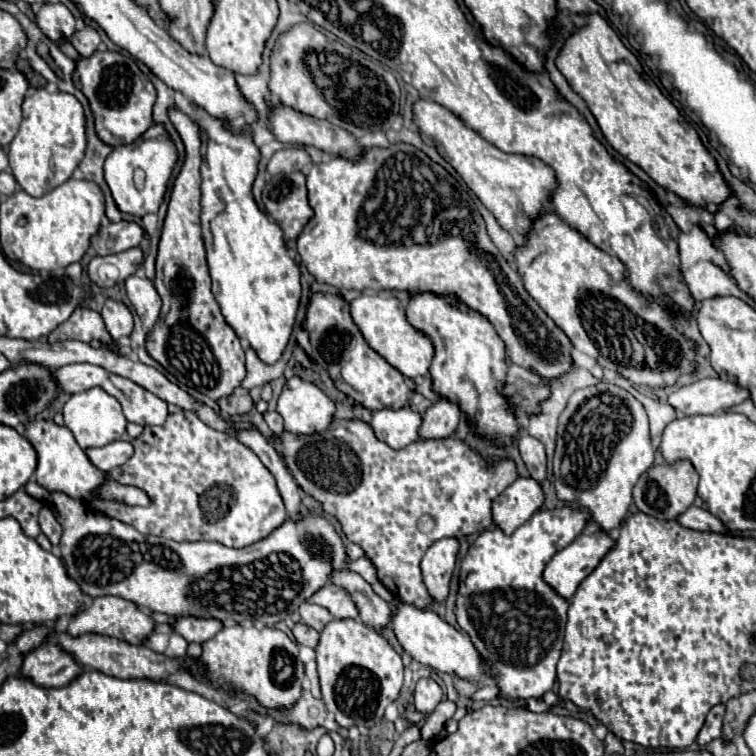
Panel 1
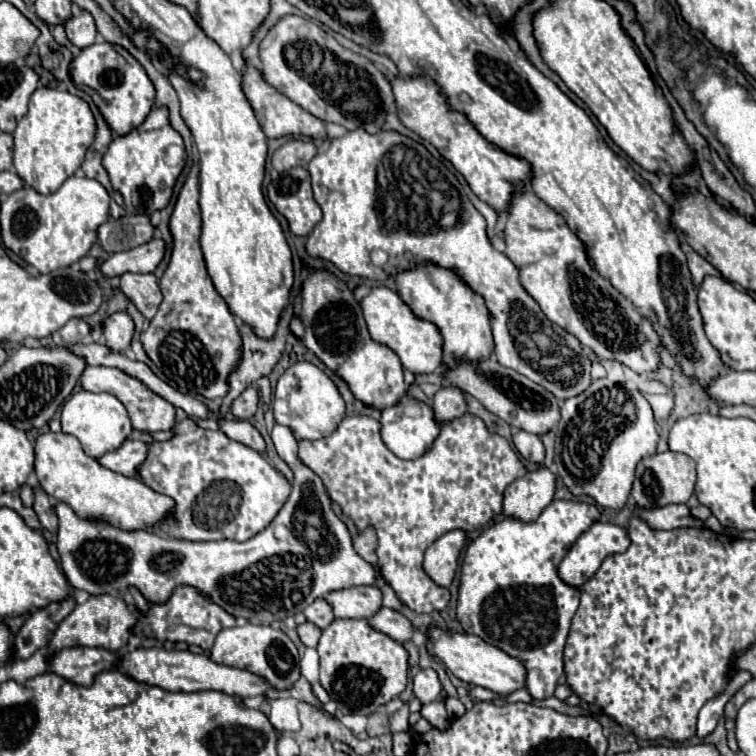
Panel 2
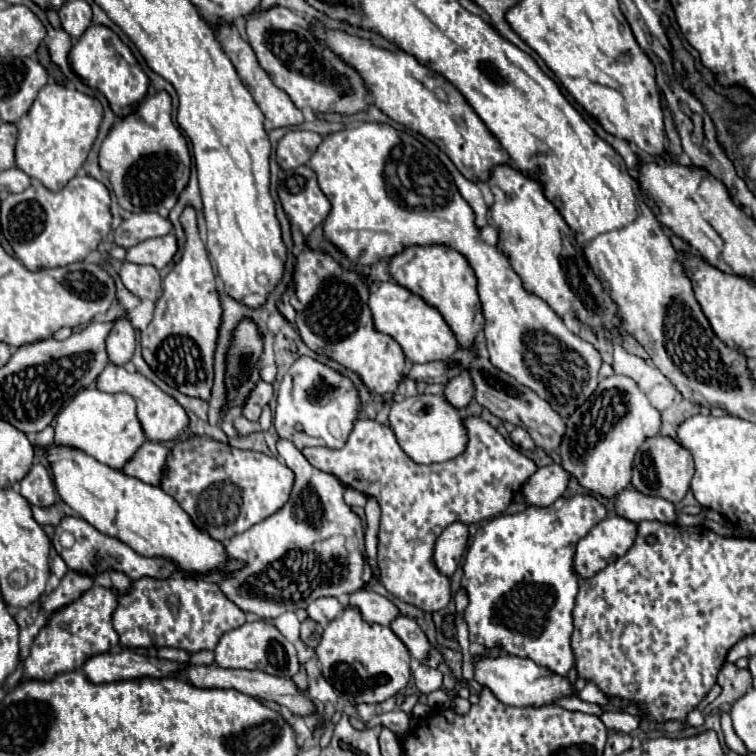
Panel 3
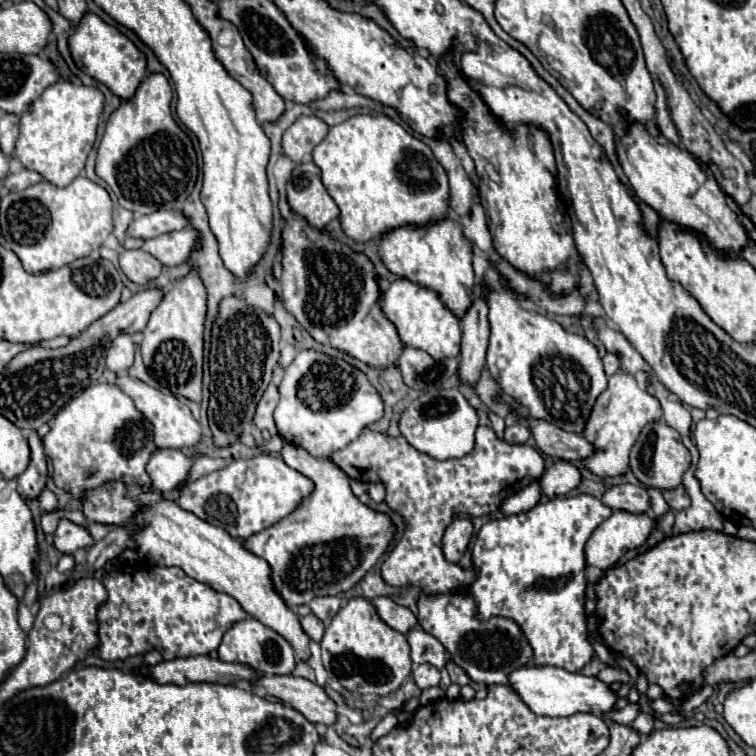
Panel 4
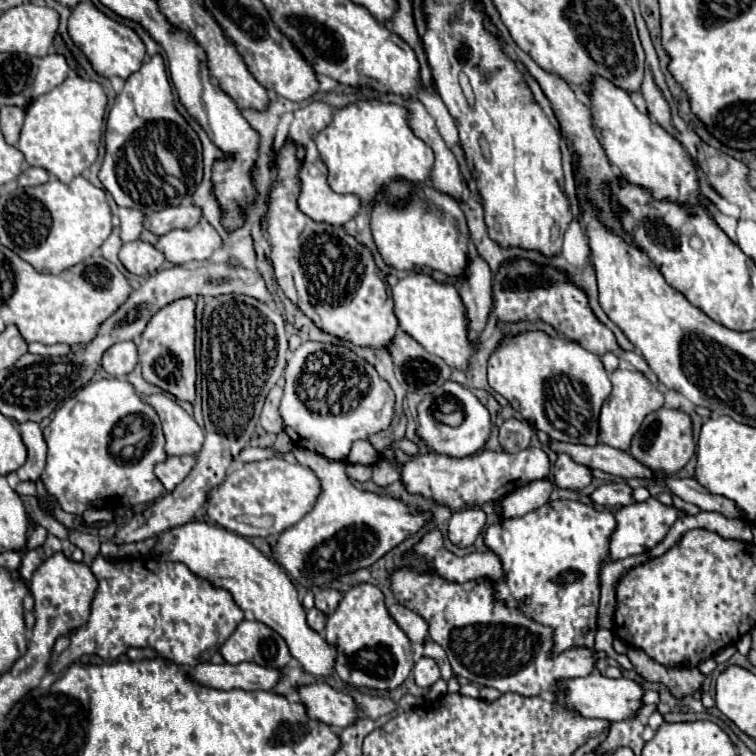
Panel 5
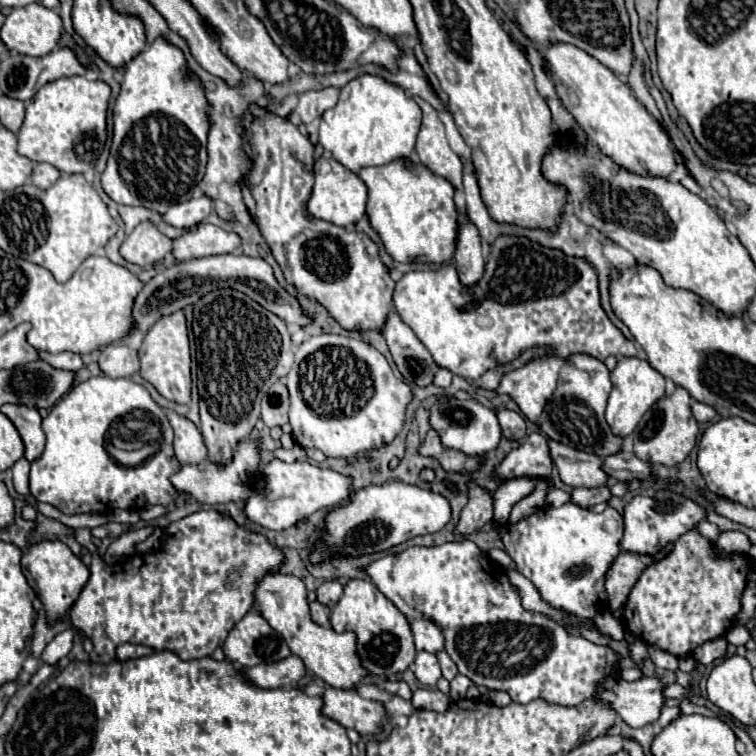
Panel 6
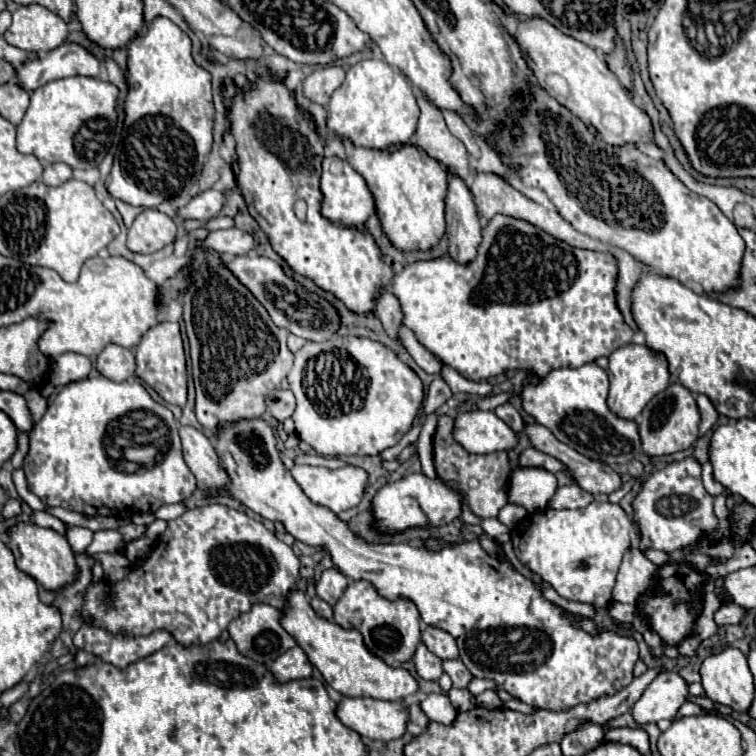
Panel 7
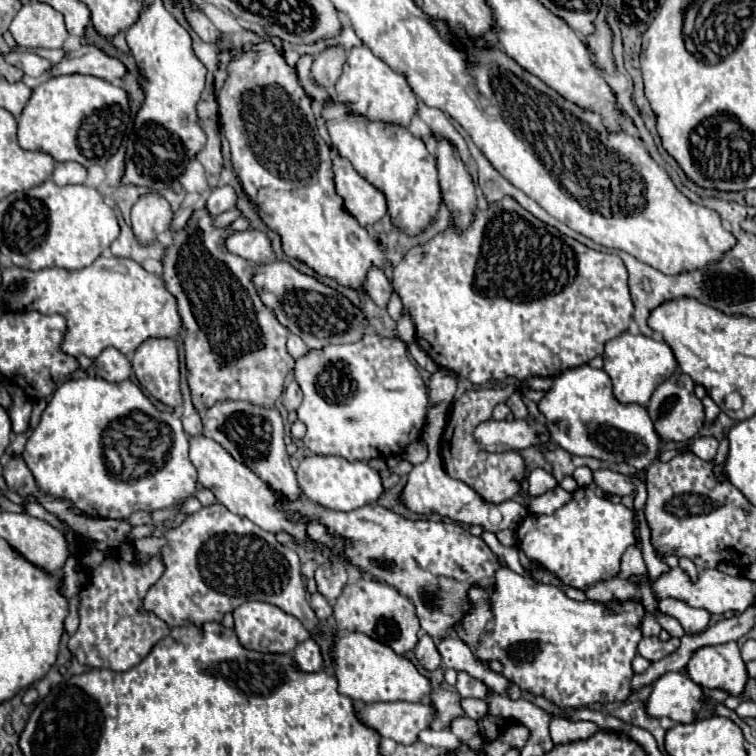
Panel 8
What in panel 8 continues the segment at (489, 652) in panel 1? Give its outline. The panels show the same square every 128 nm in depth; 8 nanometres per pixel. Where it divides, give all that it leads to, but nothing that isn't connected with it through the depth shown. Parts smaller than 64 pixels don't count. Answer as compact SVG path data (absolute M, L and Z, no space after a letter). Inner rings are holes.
M578 488L574 492L574 500L558 512L530 514L516 530L516 538L524 554L534 564L548 570L564 584L586 590L596 582L612 580L618 574L624 550L636 542L632 534L632 518L632 510L624 504L598 498L592 488Z

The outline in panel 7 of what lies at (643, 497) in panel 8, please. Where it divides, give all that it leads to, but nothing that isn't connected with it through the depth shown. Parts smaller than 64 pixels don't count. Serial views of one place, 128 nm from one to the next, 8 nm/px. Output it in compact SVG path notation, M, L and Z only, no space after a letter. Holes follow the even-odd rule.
M646 549L642 553L656 566L660 567L666 564L669 560L670 555L664 551Z

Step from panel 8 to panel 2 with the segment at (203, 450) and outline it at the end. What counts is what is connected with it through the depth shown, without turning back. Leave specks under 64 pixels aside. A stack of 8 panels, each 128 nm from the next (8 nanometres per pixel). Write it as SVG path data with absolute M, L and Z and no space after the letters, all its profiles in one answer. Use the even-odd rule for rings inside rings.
M86 366L82 376L80 376L80 386L88 392L108 392L112 396L116 396L128 410L130 422L136 430L148 430L148 432L156 432L156 430L170 430L172 424L176 422L176 410L170 402L166 402L164 398L156 396L154 392L150 392L140 380L116 370L116 368L106 368L106 366Z

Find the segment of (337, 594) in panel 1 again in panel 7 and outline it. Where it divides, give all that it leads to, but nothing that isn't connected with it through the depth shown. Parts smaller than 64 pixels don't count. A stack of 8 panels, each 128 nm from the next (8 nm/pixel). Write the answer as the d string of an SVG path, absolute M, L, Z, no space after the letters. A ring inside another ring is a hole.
M432 626L424 628L420 642L442 660L458 658L458 646L454 644L454 638L448 632L442 632L440 628L432 628Z

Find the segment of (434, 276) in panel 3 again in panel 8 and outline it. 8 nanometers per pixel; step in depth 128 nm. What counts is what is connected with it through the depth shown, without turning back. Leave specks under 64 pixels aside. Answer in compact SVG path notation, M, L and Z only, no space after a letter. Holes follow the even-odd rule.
M340 104L326 108L322 116L328 122L330 140L340 156L350 160L362 178L384 192L392 224L402 228L406 234L420 234L426 230L438 216L442 194L436 160L428 154L424 142L414 138L406 128L386 128L384 124L362 120Z

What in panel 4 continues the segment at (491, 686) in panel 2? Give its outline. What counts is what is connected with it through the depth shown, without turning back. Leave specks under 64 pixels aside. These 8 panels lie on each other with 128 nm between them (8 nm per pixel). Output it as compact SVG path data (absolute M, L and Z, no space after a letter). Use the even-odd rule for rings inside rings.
M520 666L508 676L510 688L520 696L520 700L534 712L542 716L570 716L574 712L610 712L616 694L608 688L608 684L600 682L594 676L584 676L580 672L566 672L558 666Z

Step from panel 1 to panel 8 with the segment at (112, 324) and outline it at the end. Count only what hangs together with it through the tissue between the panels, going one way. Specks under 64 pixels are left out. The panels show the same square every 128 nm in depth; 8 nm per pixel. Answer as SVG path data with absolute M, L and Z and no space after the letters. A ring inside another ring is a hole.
M106 348L96 360L94 360L94 370L100 378L108 382L124 382L132 374L132 364L130 360L116 348Z

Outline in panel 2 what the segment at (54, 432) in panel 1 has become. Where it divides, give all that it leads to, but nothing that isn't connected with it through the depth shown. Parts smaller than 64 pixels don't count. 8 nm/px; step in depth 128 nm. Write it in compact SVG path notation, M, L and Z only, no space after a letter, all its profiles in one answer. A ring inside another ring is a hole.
M44 432L34 442L36 462L34 472L42 490L90 520L110 520L110 524L124 530L144 530L154 526L174 504L168 496L144 486L138 478L128 478L108 468L102 468L96 458L84 454L76 436L64 432Z

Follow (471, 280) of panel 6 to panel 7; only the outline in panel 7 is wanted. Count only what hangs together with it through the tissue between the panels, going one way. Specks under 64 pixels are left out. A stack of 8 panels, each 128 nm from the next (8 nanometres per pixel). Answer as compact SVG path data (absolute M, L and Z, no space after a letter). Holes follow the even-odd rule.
M448 174L446 238L450 256L460 264L470 264L482 242L482 222L474 208L474 198L468 186L454 174Z

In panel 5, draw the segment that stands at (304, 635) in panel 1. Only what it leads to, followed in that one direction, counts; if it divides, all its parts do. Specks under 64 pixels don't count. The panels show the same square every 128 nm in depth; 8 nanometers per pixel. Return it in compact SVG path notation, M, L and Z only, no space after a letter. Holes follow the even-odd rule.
M318 608L308 610L308 626L312 630L316 630L318 634L322 634L324 632L324 626L326 626L326 616L322 612L318 612Z

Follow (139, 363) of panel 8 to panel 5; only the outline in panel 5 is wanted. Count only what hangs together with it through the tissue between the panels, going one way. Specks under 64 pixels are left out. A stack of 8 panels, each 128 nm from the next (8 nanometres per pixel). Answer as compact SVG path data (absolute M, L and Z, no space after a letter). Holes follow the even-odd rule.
M186 296L178 298L170 304L166 304L162 310L158 310L144 334L142 342L138 346L142 376L154 386L160 386L162 390L170 392L178 400L194 402L196 398L196 300ZM164 358L170 358L172 362L162 362Z

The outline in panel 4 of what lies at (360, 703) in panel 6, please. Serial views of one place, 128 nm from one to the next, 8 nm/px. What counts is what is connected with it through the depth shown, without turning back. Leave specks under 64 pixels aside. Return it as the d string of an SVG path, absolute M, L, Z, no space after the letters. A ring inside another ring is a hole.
M292 674L288 676L258 676L256 680L250 680L250 686L262 686L266 688L268 696L278 698L284 704L290 704L294 710L298 710L306 720L320 722L330 726L336 720L336 704L326 696L324 688L304 680L296 678Z

